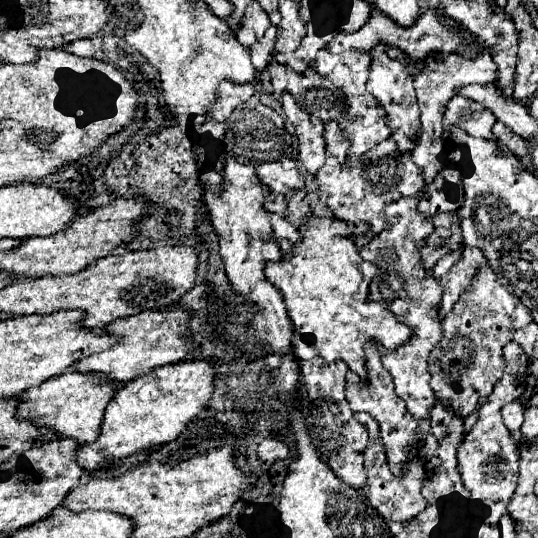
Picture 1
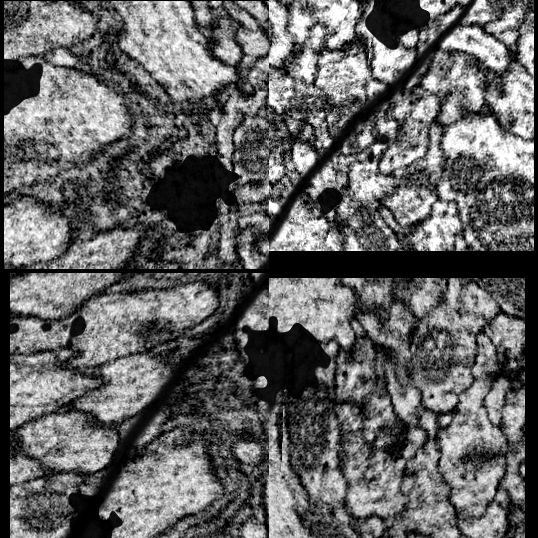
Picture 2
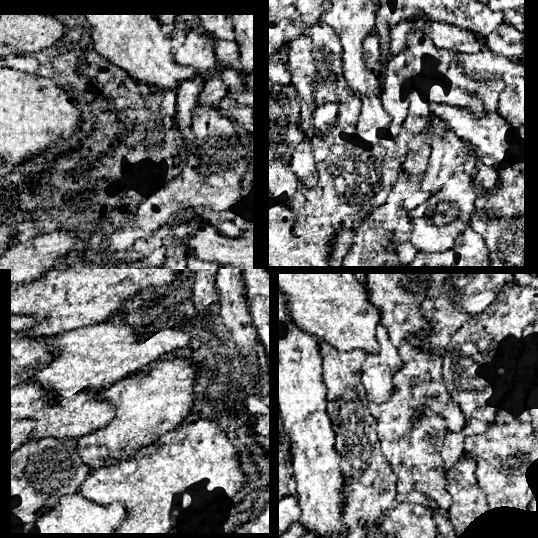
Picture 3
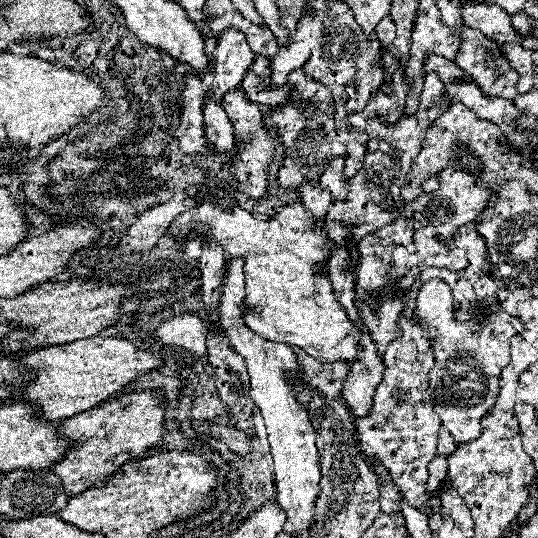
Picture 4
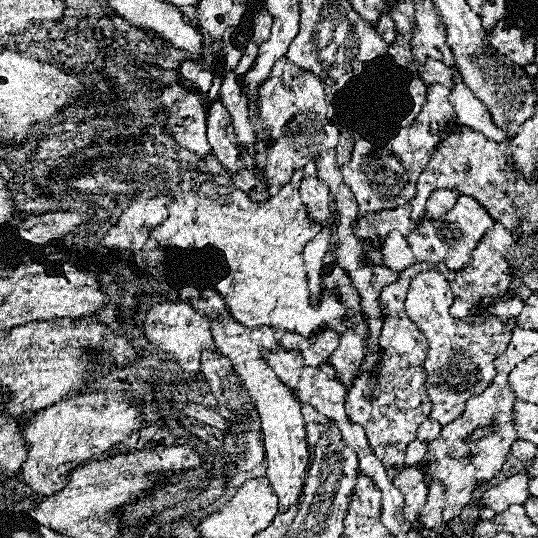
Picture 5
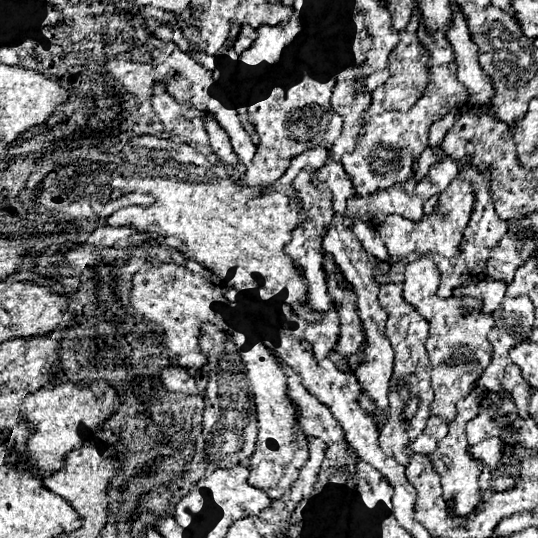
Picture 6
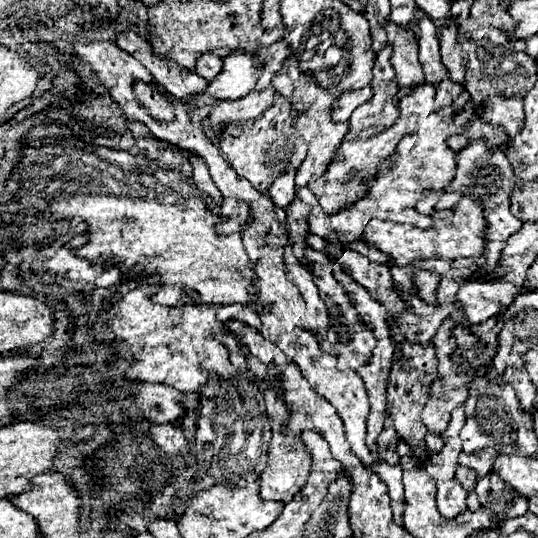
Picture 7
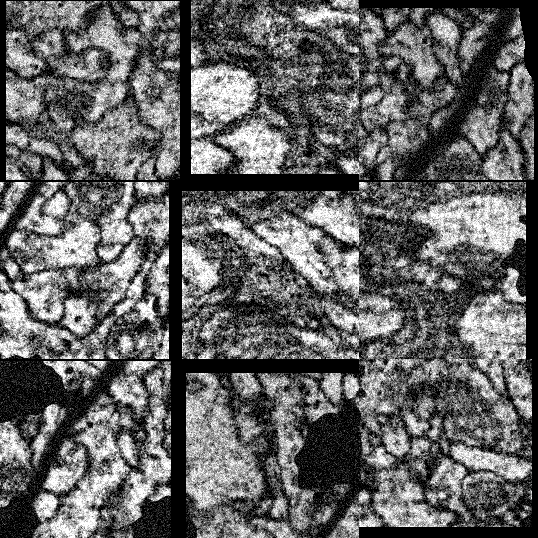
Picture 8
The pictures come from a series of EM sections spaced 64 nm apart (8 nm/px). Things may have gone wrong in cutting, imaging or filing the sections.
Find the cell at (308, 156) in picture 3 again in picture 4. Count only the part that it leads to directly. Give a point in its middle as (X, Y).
(333, 179)

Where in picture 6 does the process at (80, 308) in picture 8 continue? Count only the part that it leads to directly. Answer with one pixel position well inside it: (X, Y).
(490, 293)

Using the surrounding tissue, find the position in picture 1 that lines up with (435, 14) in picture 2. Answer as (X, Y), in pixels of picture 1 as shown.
(432, 48)

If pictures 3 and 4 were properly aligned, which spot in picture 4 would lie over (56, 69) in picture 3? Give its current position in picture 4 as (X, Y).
(93, 59)

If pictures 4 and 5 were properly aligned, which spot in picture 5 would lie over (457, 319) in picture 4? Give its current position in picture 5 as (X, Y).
(456, 314)

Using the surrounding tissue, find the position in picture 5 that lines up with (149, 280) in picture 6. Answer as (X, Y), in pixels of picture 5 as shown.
(154, 308)

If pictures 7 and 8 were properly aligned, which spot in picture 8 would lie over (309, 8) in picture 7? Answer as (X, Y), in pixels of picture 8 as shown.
(161, 6)

